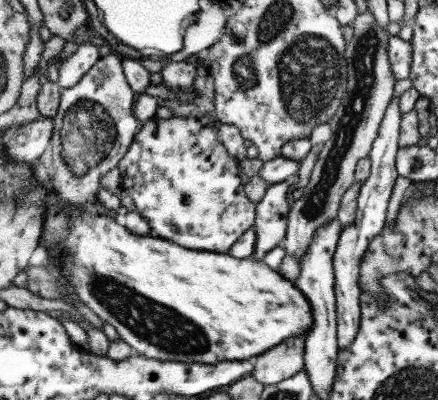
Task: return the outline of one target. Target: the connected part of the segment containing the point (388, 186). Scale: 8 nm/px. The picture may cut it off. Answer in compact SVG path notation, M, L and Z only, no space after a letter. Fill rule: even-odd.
M399 97L392 98L381 119L377 137L373 141L370 151L370 169L369 178L361 185L360 193L357 199L356 219L343 231L340 231L340 238L333 254L334 267L334 291L336 294L336 320L337 320L337 343L338 348L349 348L353 338L357 335L360 326L360 295L358 287L359 276L361 275L360 265L362 257L369 247L370 241L381 233L385 228L386 213L389 199L393 193L393 187L399 177L396 168L396 156L399 146L399 131L402 113L399 111Z

